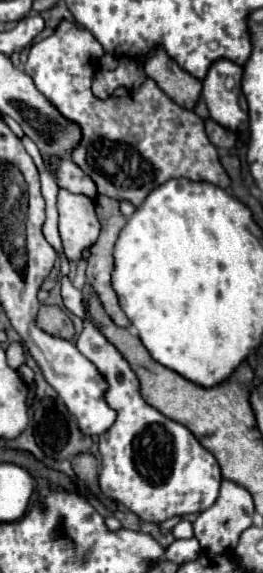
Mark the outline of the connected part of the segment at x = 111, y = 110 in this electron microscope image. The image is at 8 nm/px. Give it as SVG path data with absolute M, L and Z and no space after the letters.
M63 19L51 37L31 45L29 59L23 67L35 87L65 117L81 125L83 141L71 153L71 159L93 177L97 191L117 201L129 201L135 207L139 207L153 189L179 177L205 181L229 191L231 179L219 163L215 145L207 139L203 119L169 99L155 81L153 87L143 87L143 95L137 95L137 103L133 101L133 93L121 99L111 96L107 101L91 93L91 81L103 55L101 43L89 29Z

